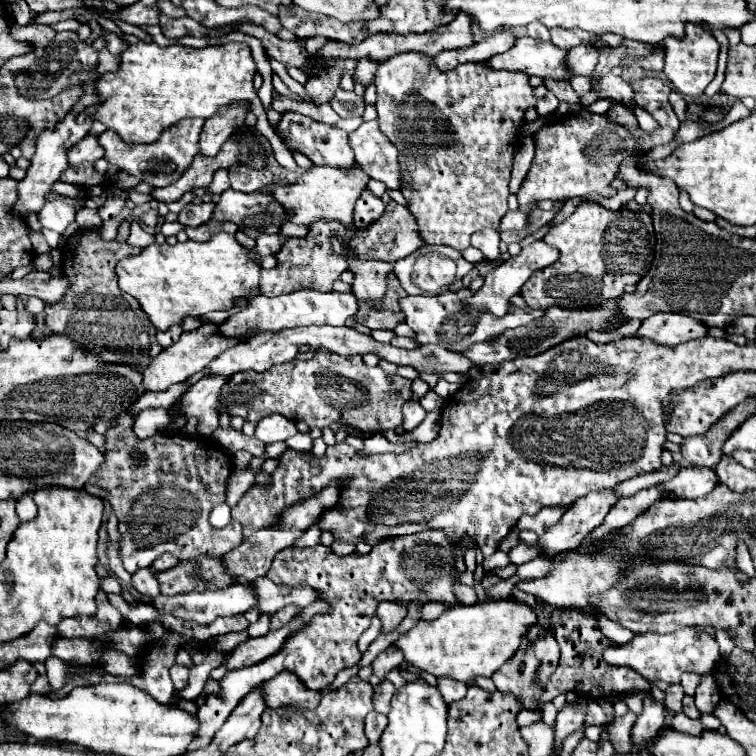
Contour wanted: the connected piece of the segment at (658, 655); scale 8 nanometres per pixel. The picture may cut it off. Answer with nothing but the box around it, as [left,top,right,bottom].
[604,627,720,683]

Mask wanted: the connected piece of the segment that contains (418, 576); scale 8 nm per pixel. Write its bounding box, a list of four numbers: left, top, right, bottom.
[188,535,476,751]

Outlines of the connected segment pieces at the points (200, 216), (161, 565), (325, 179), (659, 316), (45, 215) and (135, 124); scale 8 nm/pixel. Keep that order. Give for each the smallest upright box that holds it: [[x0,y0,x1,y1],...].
[[178,203,214,227],[152,553,178,571],[274,167,370,229],[636,313,708,345],[38,199,76,235],[94,43,298,168]]

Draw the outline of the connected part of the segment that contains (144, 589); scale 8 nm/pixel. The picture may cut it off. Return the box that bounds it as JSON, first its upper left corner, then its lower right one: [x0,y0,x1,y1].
[132,567,160,597]

